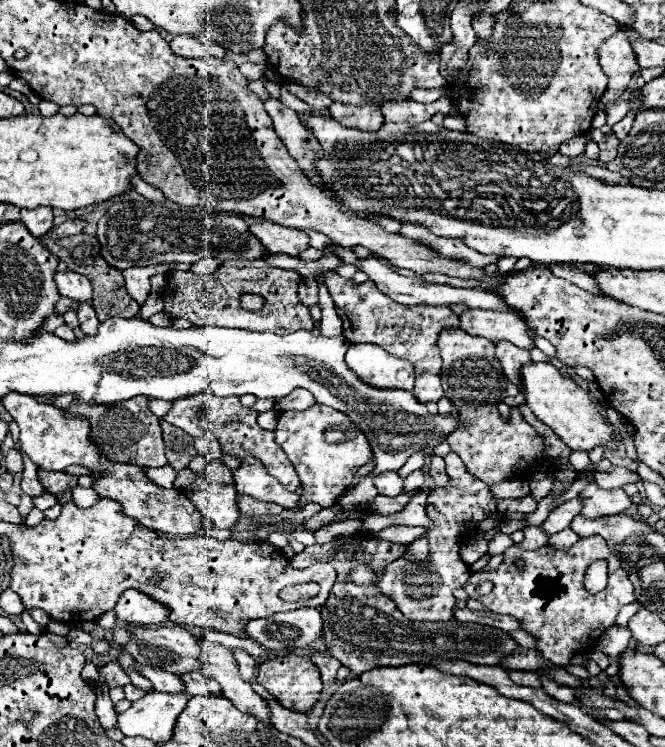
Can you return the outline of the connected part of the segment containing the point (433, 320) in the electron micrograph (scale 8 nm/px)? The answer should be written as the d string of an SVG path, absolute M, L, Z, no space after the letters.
M336 272L326 274L326 286L330 290L330 296L338 308L338 316L344 324L344 336L358 344L358 342L370 342L378 344L390 354L396 354L416 368L416 386L412 394L418 398L418 402L438 402L444 396L444 390L440 386L440 374L442 374L442 358L438 350L438 334L444 326L458 328L460 320L448 306L404 306L382 294L372 280L366 280L364 284L354 284L352 280L346 280L338 276Z

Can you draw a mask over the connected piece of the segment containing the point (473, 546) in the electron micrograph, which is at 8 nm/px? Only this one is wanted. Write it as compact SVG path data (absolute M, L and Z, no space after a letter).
M472 538L472 540L468 540L468 542L462 546L460 556L462 556L462 560L470 566L470 564L474 564L478 558L482 558L486 552L488 552L488 542L486 542L484 538Z

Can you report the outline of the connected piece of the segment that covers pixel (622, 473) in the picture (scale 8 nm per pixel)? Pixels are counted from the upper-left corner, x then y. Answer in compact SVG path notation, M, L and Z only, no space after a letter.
M612 466L604 472L592 472L592 480L594 480L594 484L598 484L604 490L612 490L612 488L622 488L628 482L638 482L640 476L628 472L626 468Z

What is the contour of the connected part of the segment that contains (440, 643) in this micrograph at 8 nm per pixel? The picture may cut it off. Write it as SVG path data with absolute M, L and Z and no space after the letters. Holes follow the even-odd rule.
M358 592L360 596L330 596L328 600L326 600L326 604L324 604L324 608L320 608L320 612L322 612L322 622L324 622L324 626L322 626L322 636L324 636L324 642L326 642L326 648L328 648L328 652L330 652L330 656L334 656L342 666L346 666L346 668L350 668L350 672L352 674L362 674L362 672L366 672L366 670L372 670L372 668L378 668L378 666L404 666L404 664L430 664L430 662L436 662L436 660L466 660L466 662L472 662L472 664L500 664L500 660L504 658L504 656L508 656L512 650L516 650L518 648L518 644L506 634L506 632L502 632L502 630L496 630L496 628L492 628L492 626L482 626L482 624L462 624L462 622L456 622L454 618L452 620L448 620L448 622L410 622L410 620L406 620L404 618L404 614L396 608L396 604L388 598L388 596L376 596L374 600L372 598L366 598L366 594L364 592ZM346 600L360 600L360 602L370 602L370 606L382 606L382 608L336 608L340 602L346 602Z

